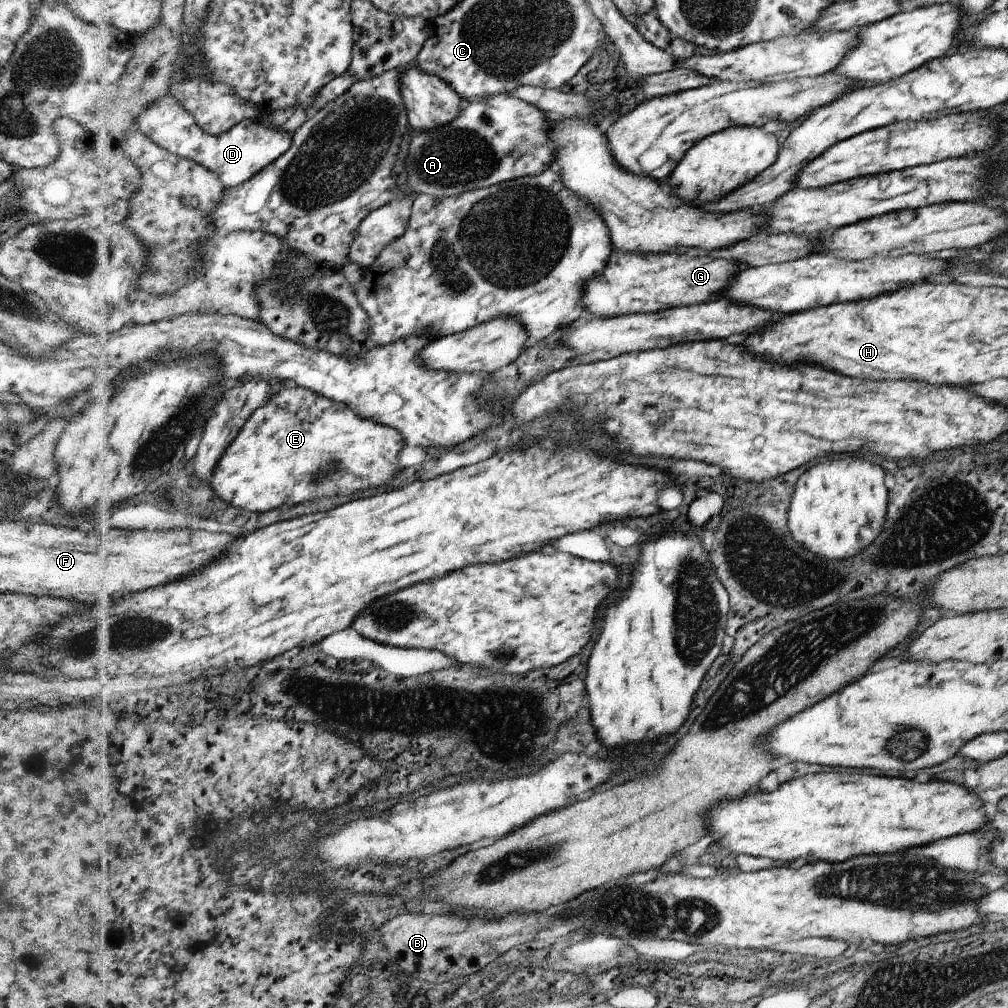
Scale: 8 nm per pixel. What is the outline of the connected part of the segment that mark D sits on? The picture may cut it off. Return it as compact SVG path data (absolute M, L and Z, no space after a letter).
M172 94L167 95L148 110L140 114L139 130L151 140L156 141L165 150L180 157L194 160L216 172L226 188L239 187L251 180L264 168L276 162L291 147L296 139L295 132L280 129L275 125L266 125L262 116L256 119L245 119L220 135L205 132L204 128Z

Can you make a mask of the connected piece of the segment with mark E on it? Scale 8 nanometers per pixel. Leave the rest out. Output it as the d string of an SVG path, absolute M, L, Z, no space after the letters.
M297 385L285 387L271 396L269 404L263 404L253 412L211 478L209 485L225 502L252 512L270 512L286 506L296 506L307 500L319 500L339 496L345 492L361 492L367 488L389 485L391 478L399 474L397 452L403 440L395 428L363 420L351 412L345 404L319 396L313 390Z

